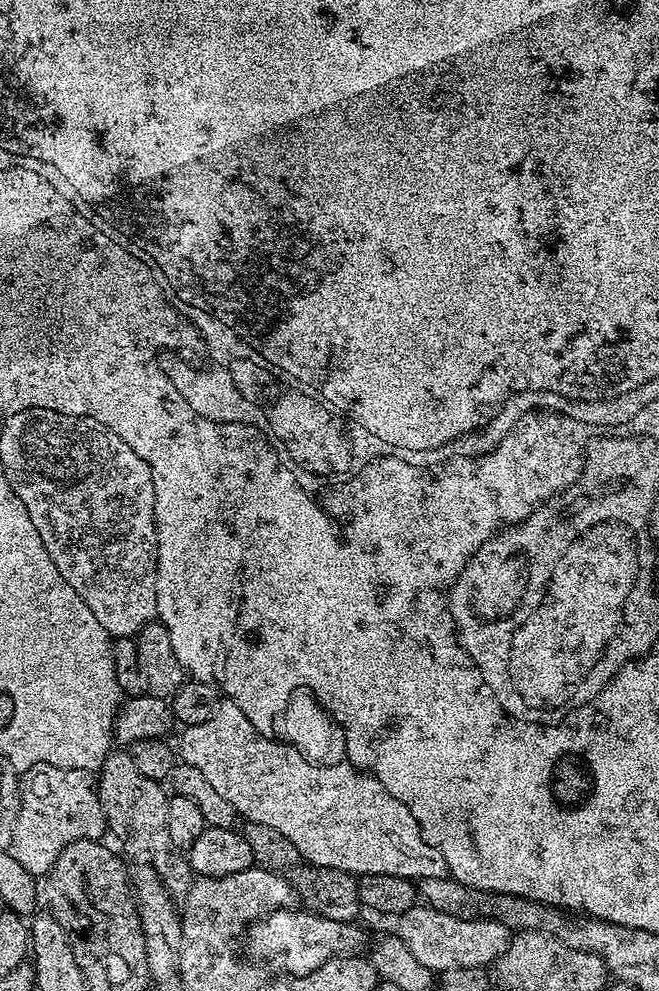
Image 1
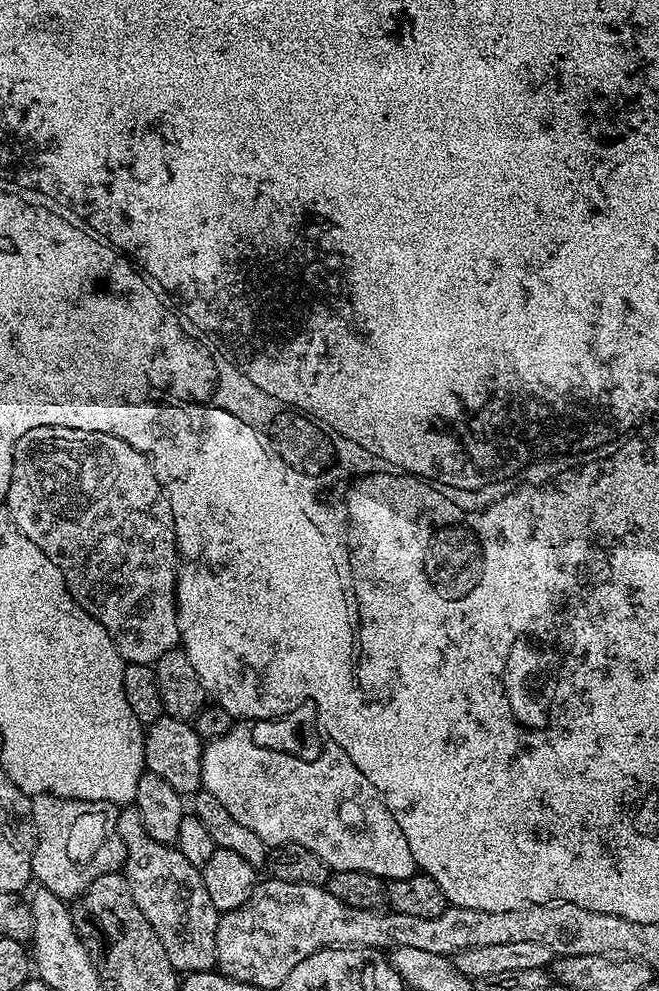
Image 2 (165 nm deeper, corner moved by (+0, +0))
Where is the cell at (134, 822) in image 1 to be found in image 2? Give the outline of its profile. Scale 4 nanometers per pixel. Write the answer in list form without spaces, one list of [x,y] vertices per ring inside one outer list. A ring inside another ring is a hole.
[[[139,839],[128,844],[122,875],[130,886],[130,894],[134,894],[134,902],[138,902],[138,910],[154,926],[154,934],[158,934],[170,966],[180,974],[215,969],[216,931],[221,913],[210,902],[203,871],[186,862],[179,848]]]

